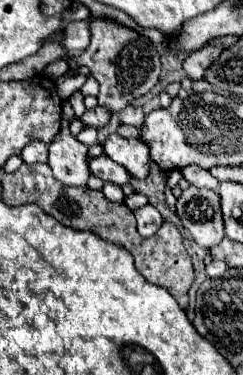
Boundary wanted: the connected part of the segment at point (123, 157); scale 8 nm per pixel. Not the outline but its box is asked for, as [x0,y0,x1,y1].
[104,134,150,180]

